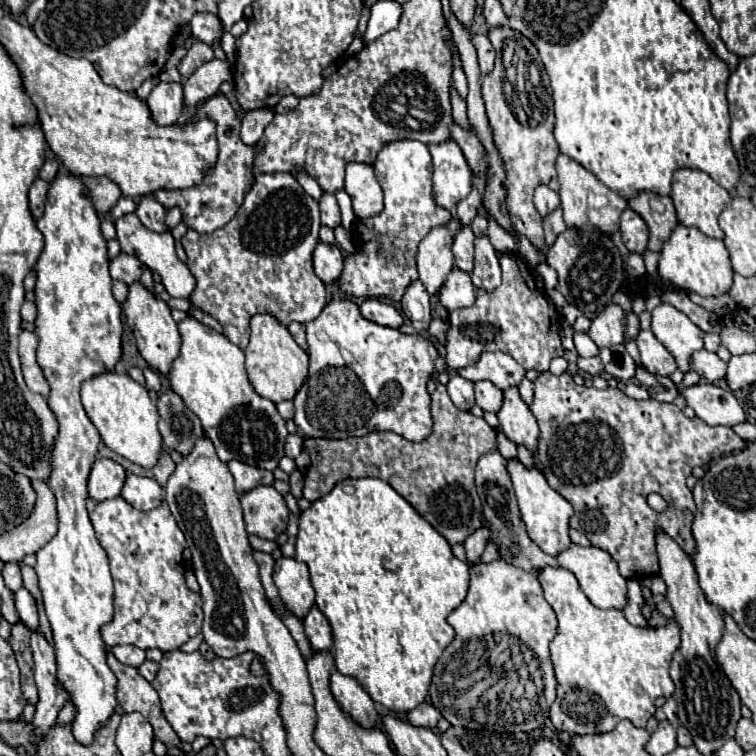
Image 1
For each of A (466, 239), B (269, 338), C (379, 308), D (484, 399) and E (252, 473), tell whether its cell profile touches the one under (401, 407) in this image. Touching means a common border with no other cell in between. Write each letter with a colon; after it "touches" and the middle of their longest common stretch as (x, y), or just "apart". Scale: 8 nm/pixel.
A: apart
B: touches (306, 377)
C: touches (374, 321)
D: apart
E: apart

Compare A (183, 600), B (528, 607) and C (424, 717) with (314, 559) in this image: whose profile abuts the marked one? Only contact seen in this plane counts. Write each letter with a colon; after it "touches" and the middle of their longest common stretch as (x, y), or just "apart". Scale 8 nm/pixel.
A: apart
B: touches (453, 631)
C: touches (416, 705)

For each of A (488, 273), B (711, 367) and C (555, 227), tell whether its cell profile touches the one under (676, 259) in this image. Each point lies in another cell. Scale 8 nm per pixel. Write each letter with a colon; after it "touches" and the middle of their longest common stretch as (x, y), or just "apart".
A: apart
B: apart
C: apart

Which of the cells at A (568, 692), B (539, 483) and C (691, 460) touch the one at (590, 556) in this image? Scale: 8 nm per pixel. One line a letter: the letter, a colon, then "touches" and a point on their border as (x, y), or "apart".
A: touches (585, 594)
B: touches (562, 549)
C: touches (613, 559)

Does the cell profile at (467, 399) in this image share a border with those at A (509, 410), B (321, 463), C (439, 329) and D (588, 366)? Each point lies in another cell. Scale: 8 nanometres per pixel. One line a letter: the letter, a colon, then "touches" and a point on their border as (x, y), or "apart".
A: apart
B: touches (453, 402)
C: apart
D: apart

